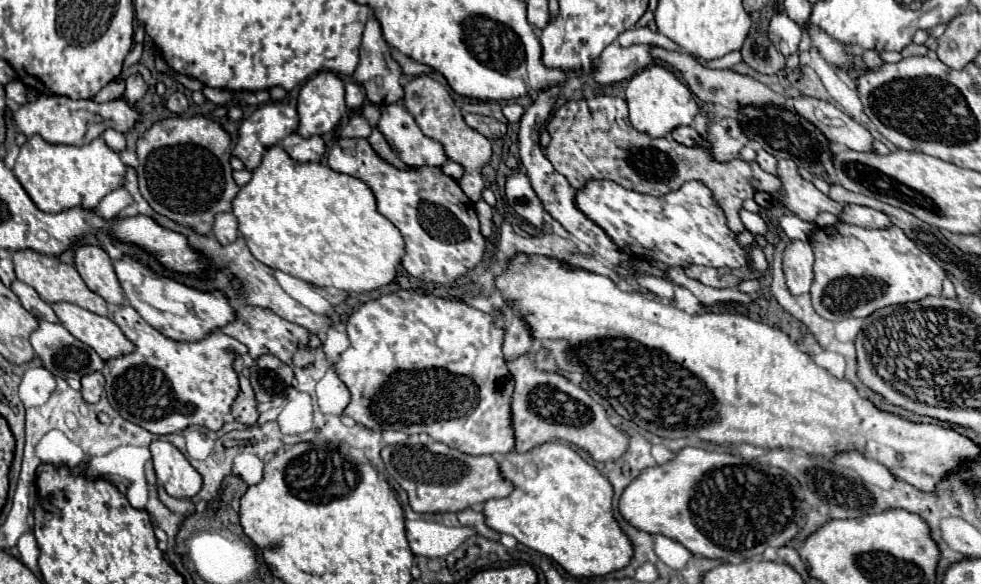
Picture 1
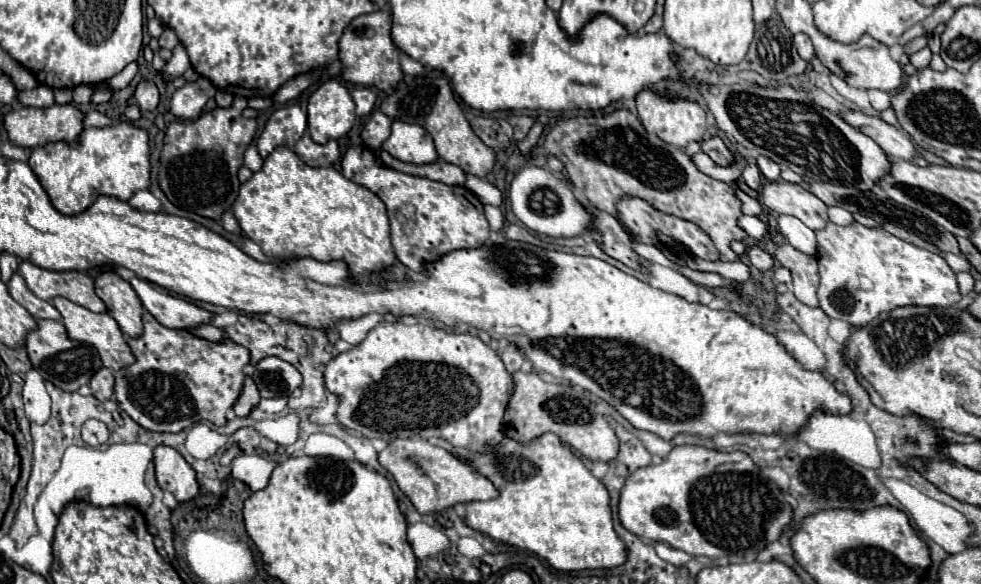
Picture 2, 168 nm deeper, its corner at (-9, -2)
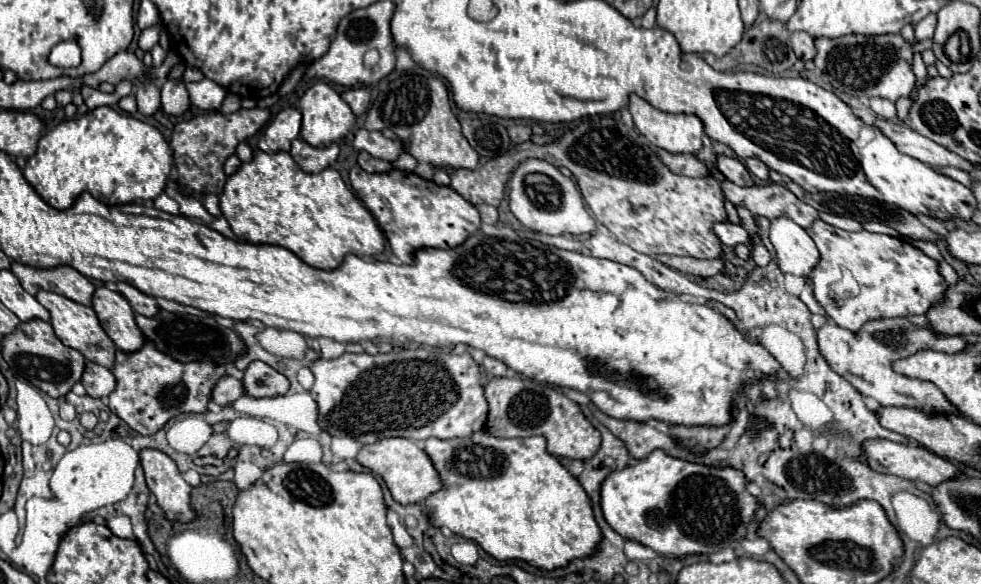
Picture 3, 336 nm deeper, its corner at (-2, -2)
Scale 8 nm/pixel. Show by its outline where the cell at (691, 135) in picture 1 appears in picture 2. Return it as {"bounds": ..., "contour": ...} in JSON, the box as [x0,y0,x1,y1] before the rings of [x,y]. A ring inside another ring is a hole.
{"bounds":[701,136,735,166],"contour":[[[713,136],[713,138],[709,138],[709,140],[705,140],[703,144],[701,144],[701,148],[703,148],[703,152],[715,162],[715,164],[719,164],[719,166],[729,166],[735,158],[733,158],[733,152],[725,146],[725,142],[719,138],[719,136]]]}

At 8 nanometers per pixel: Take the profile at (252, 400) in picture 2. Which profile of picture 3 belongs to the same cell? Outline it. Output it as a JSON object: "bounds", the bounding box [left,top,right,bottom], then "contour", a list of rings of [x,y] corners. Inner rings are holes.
{"bounds":[212,376,246,406],"contour":[[[224,376],[212,390],[212,402],[216,402],[218,406],[230,406],[234,400],[238,400],[244,394],[246,394],[246,390],[244,390],[242,380]]]}

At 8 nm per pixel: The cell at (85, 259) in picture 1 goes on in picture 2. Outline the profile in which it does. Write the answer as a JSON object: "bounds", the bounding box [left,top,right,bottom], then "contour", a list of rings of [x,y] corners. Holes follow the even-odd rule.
{"bounds":[95,270,143,338],"contour":[[[107,270],[97,276],[95,292],[105,302],[107,312],[119,324],[123,334],[131,338],[139,338],[143,334],[143,304],[141,300],[137,300],[137,294],[133,292],[129,282],[121,280],[115,272]]]}

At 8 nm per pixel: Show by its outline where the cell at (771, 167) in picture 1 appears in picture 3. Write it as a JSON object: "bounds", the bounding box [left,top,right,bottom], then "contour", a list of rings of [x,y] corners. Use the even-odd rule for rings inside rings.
{"bounds":[744,158,770,180],"contour":[[[748,158],[744,164],[746,164],[746,168],[748,168],[758,180],[768,180],[768,172],[770,172],[770,170],[768,170],[766,164],[762,164],[758,158]]]}

